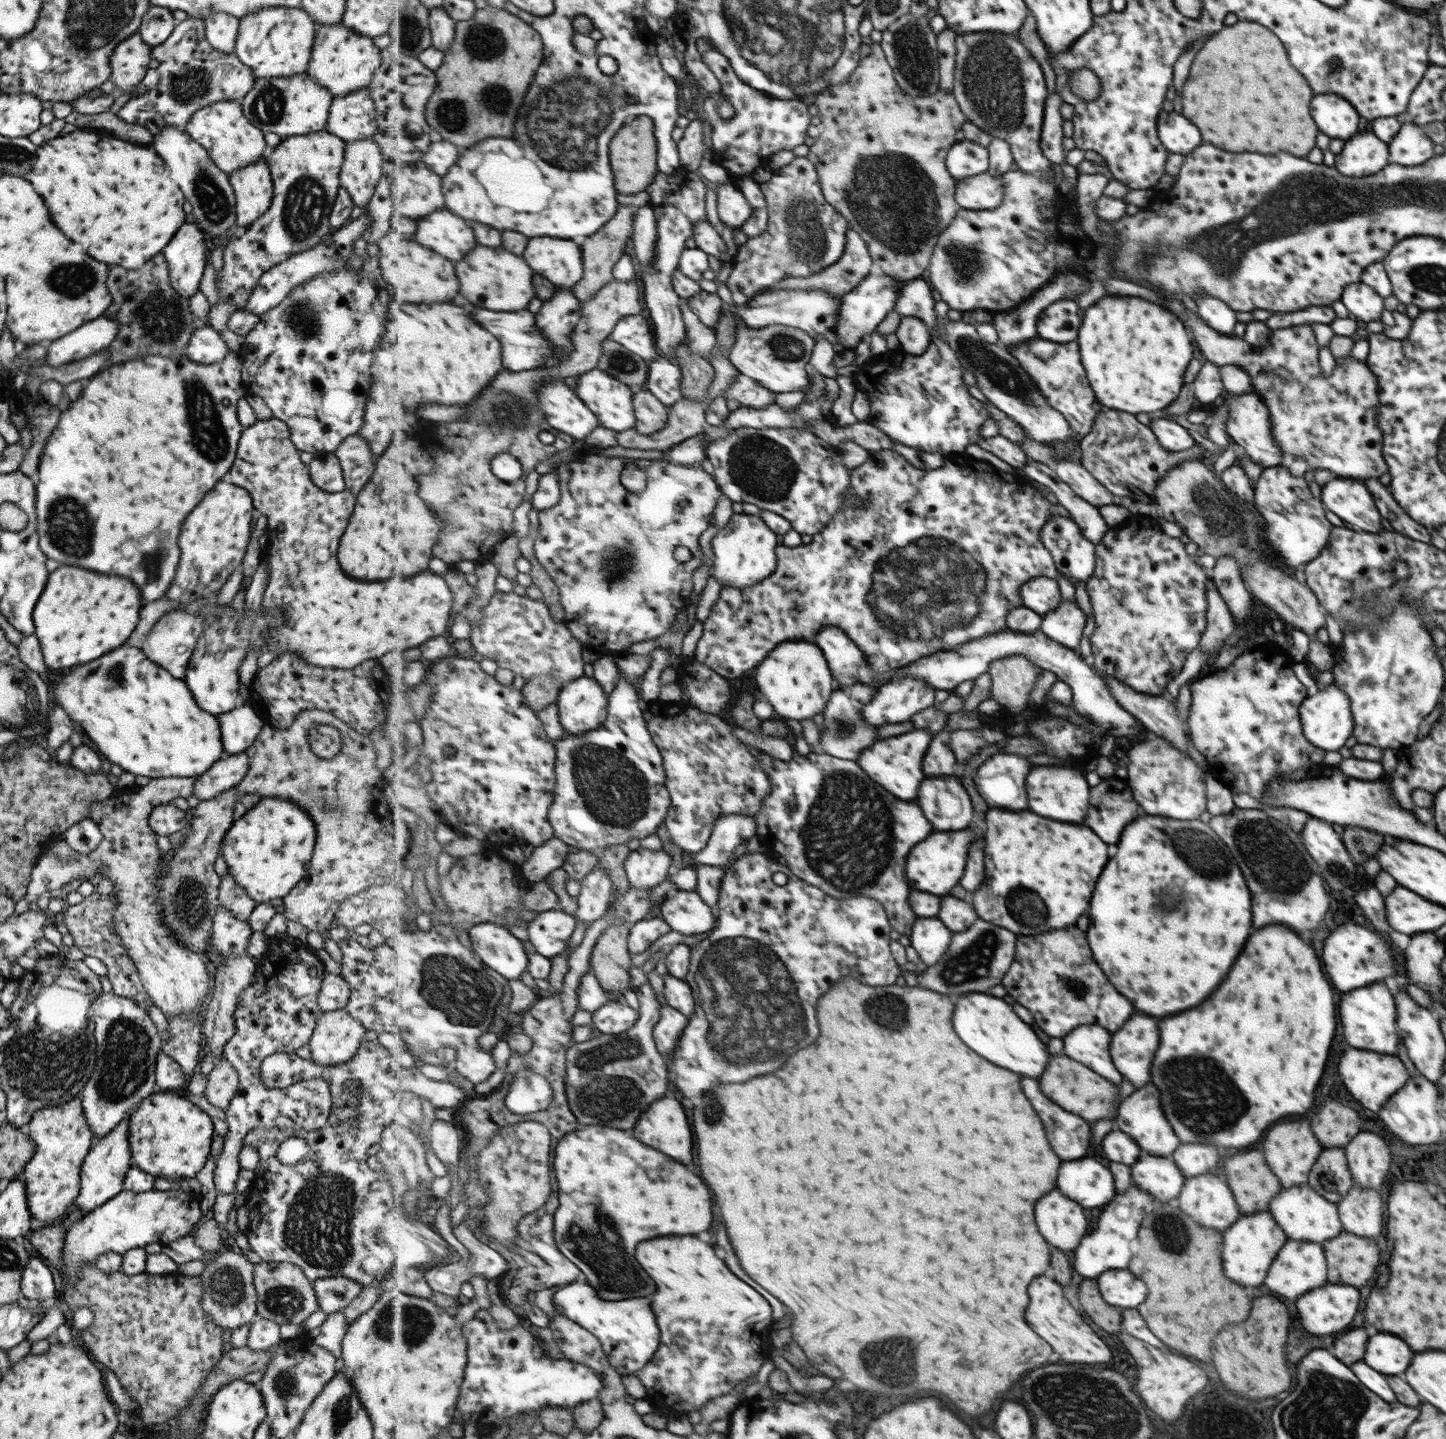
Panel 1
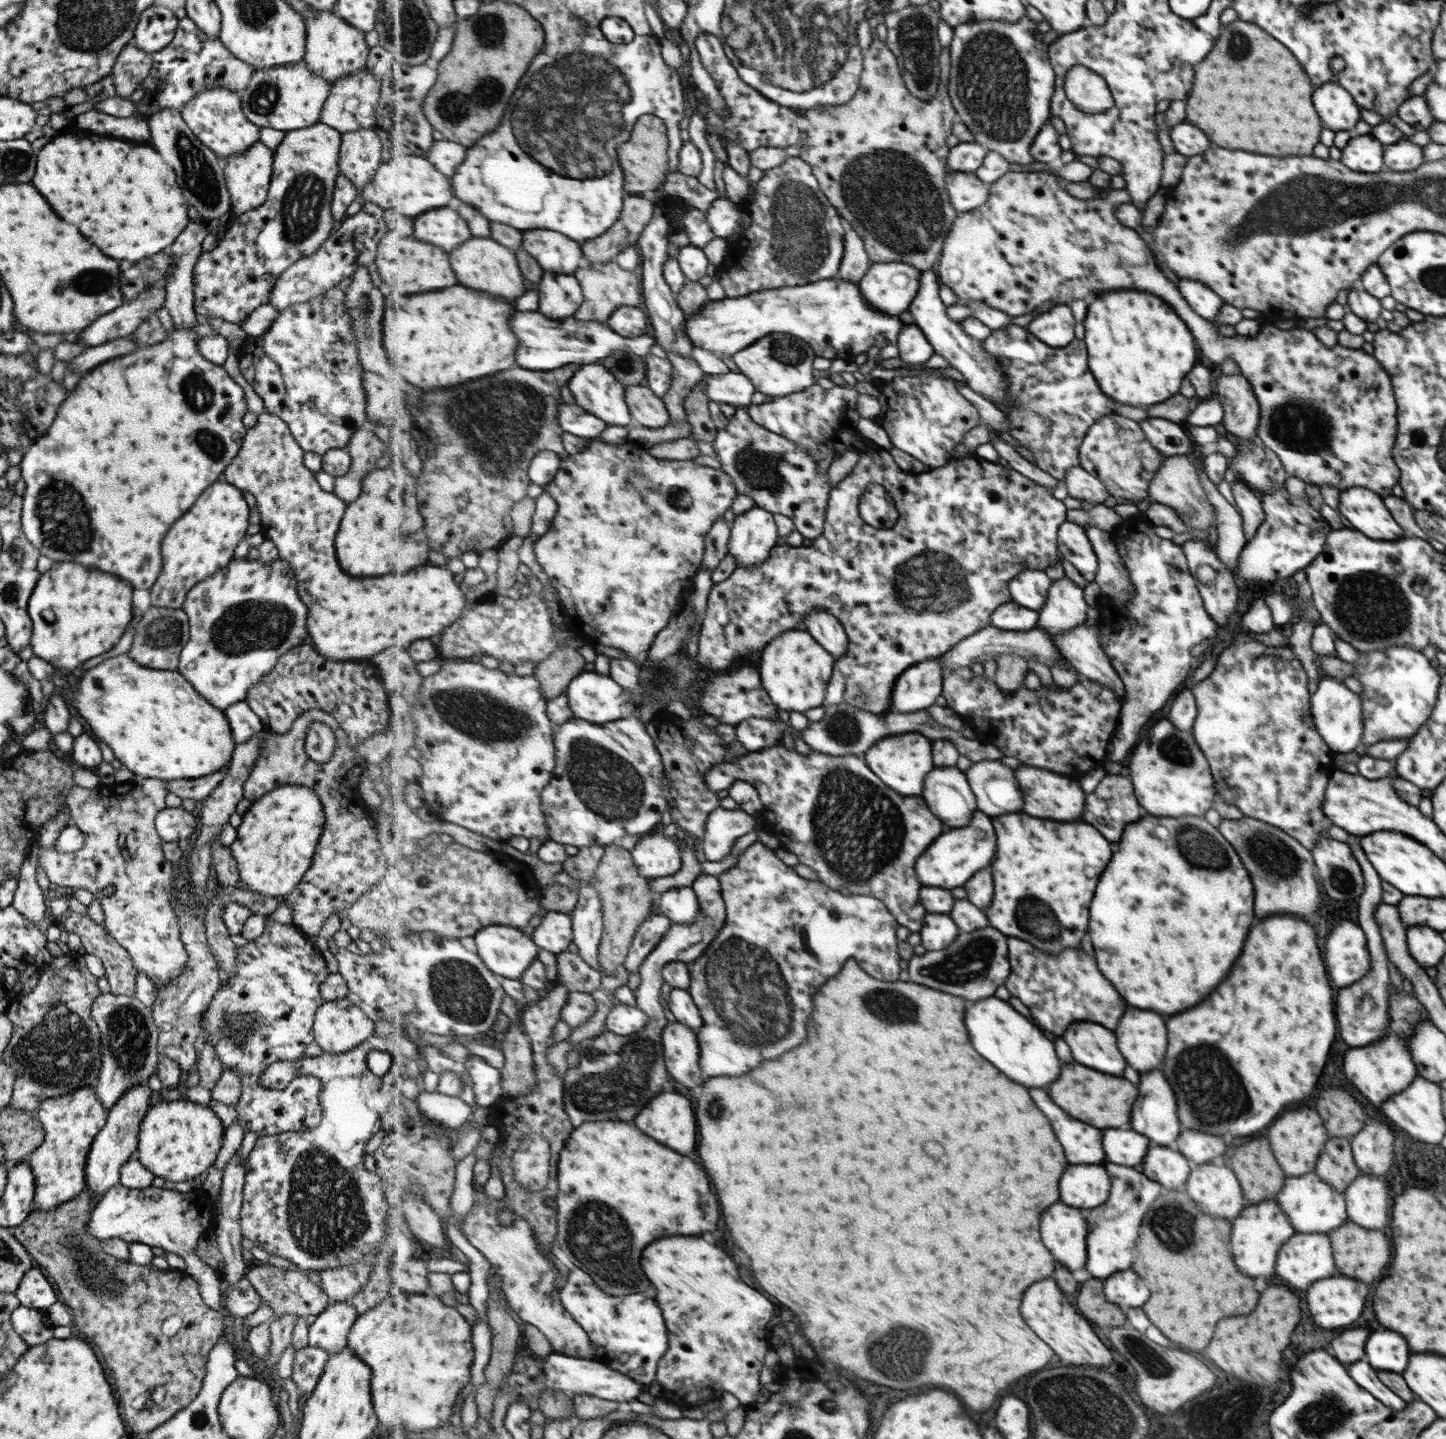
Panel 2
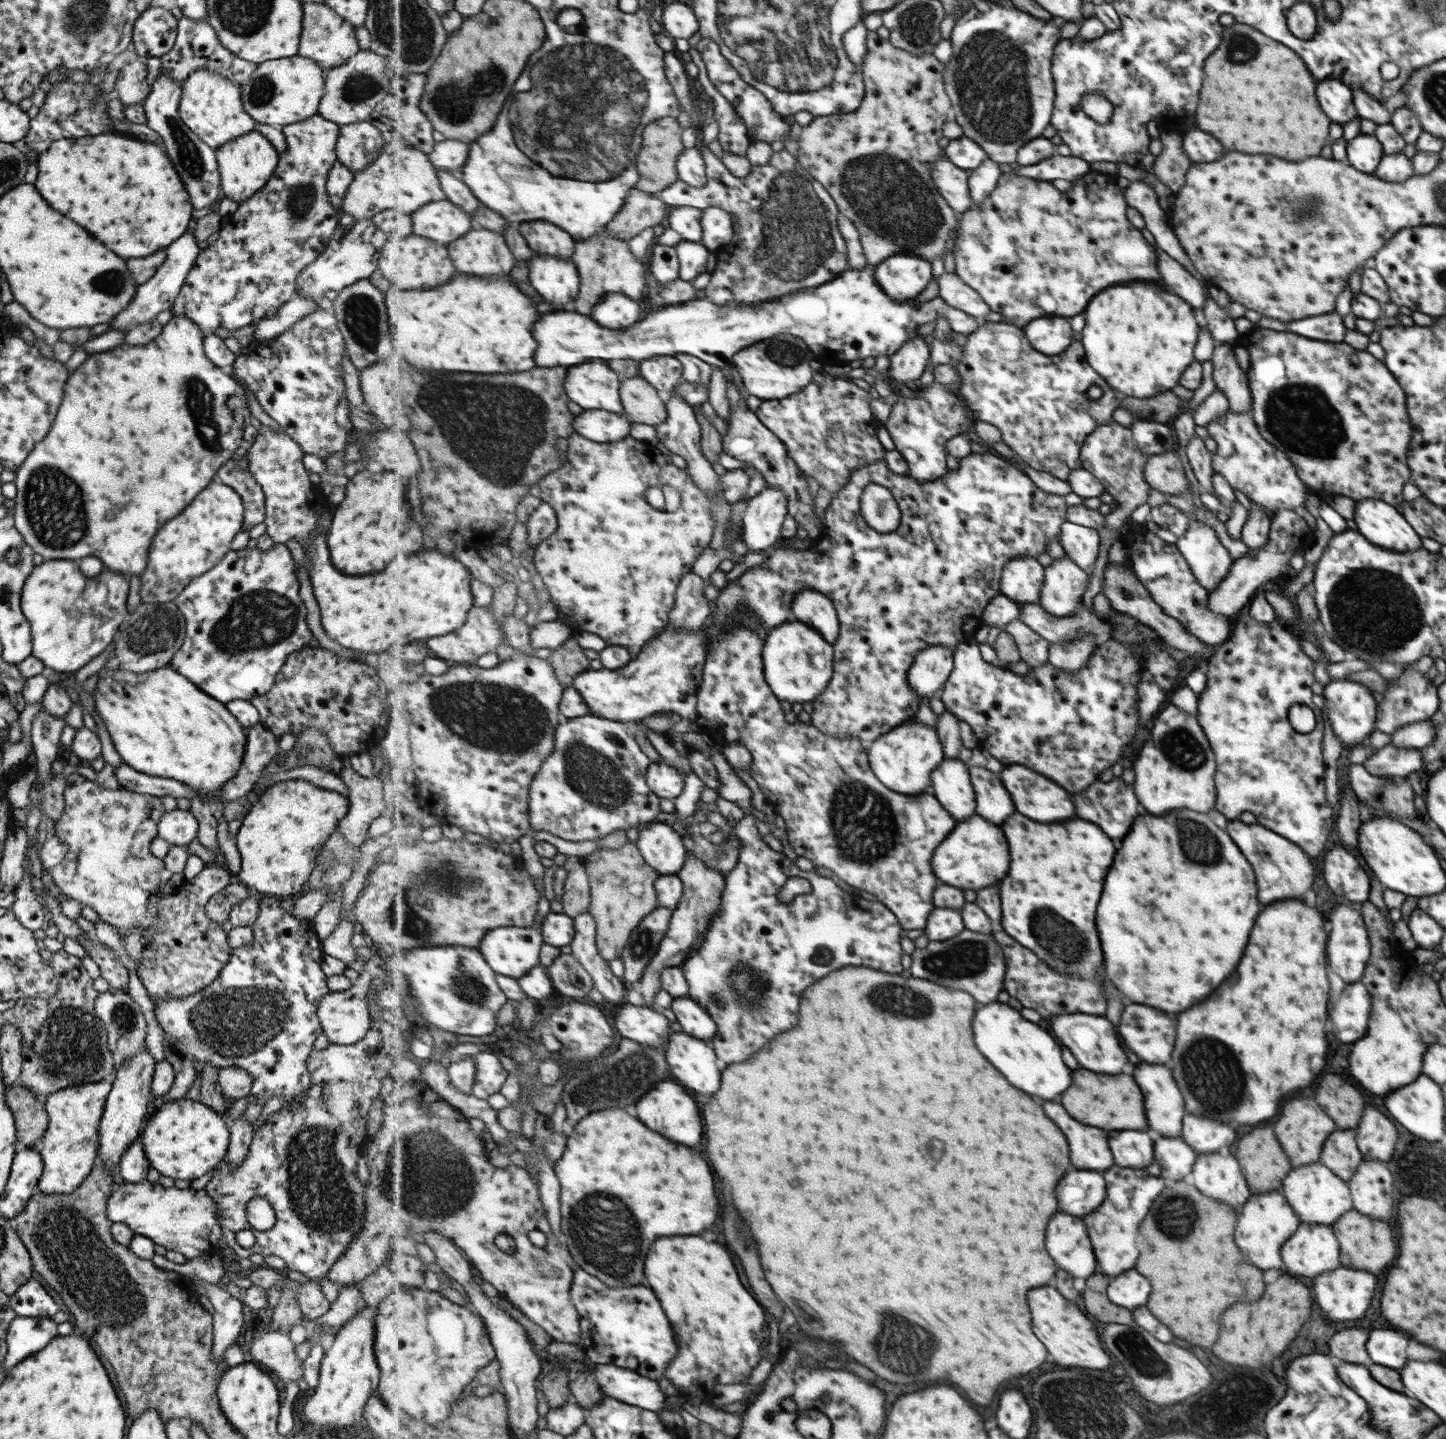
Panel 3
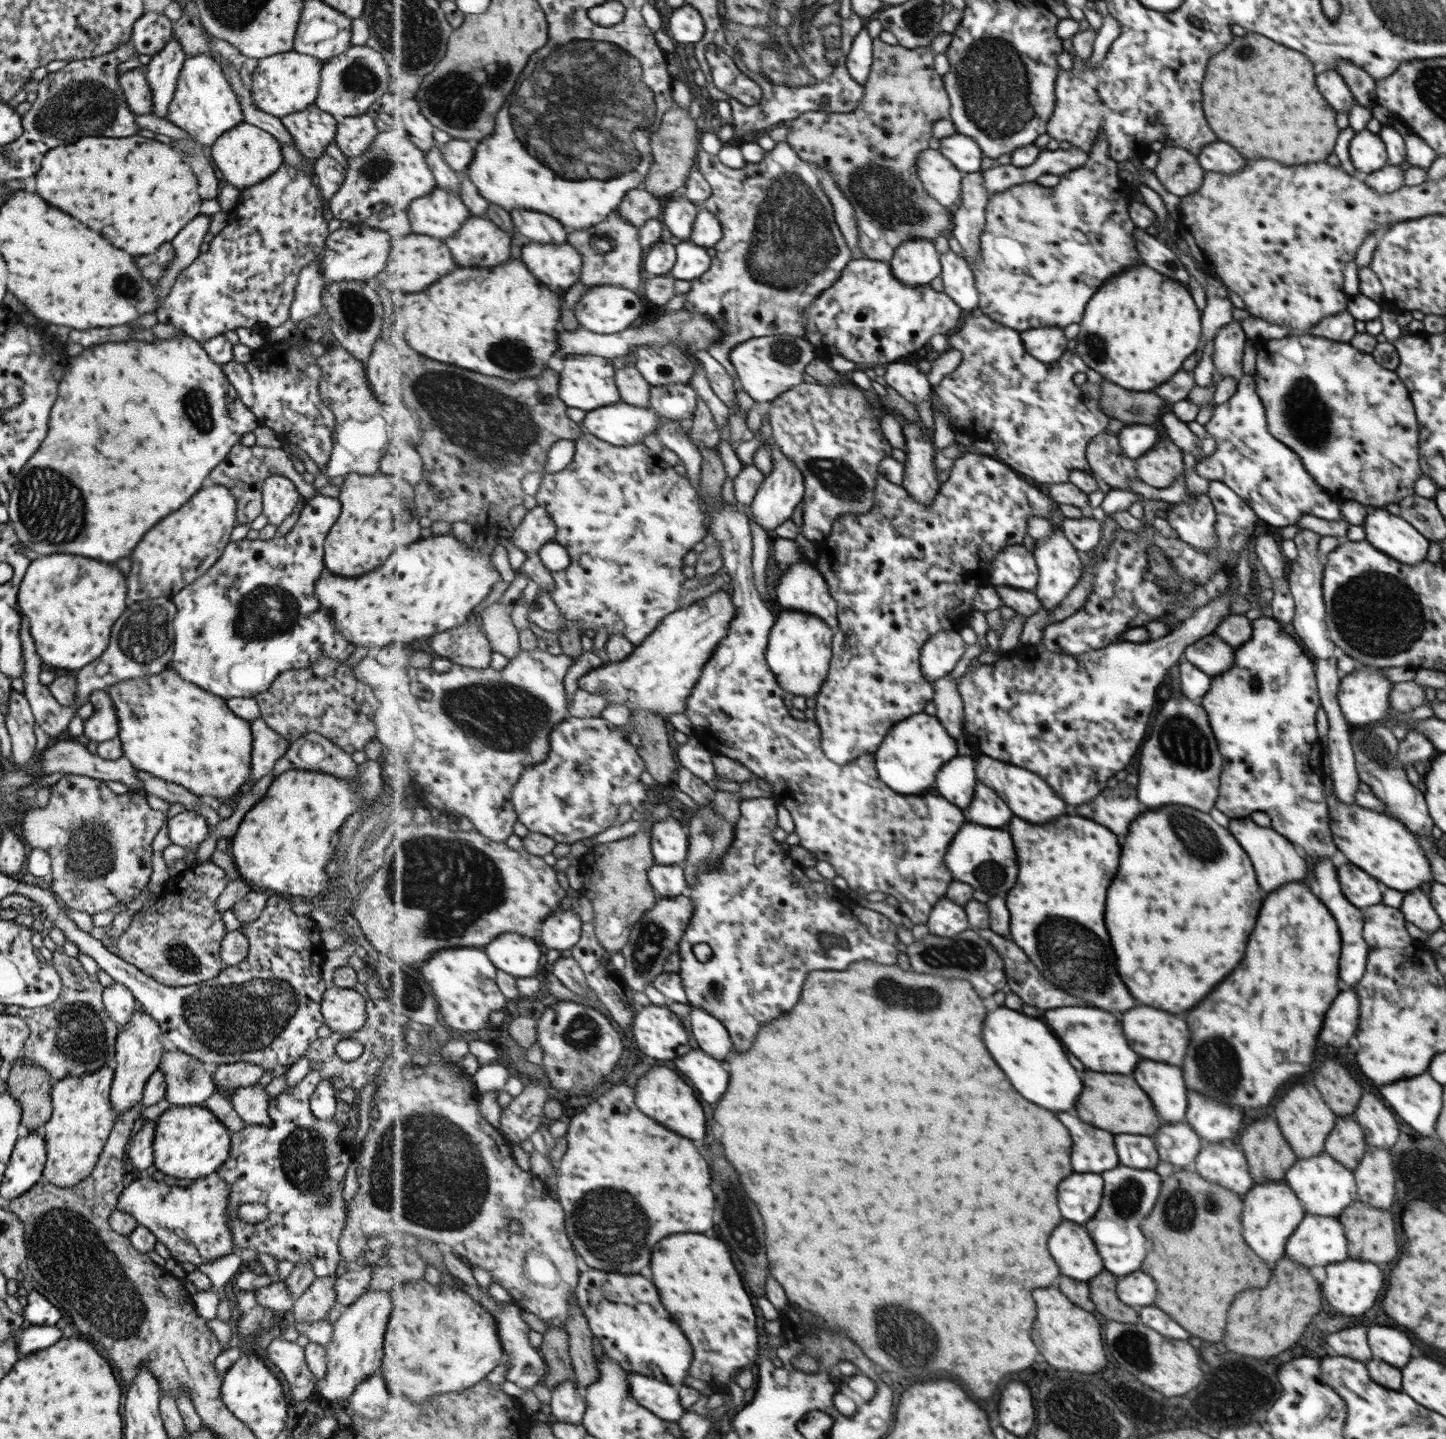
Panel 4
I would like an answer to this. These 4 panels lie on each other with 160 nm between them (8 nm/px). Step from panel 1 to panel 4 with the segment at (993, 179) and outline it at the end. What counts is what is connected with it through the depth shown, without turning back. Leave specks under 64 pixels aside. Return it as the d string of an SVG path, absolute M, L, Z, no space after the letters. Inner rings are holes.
M940 149L924 150L917 165L924 187L943 206L958 204L962 200L964 173Z

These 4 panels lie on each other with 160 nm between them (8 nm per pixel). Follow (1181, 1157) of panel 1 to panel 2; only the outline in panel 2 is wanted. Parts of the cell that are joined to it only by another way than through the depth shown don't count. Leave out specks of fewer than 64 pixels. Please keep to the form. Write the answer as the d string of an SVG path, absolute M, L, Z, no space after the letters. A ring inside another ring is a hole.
M1183 1130L1181 1142L1176 1141L1177 1151L1193 1165L1205 1164L1211 1158L1217 1158L1225 1150L1225 1142L1219 1136L1205 1134L1199 1130Z

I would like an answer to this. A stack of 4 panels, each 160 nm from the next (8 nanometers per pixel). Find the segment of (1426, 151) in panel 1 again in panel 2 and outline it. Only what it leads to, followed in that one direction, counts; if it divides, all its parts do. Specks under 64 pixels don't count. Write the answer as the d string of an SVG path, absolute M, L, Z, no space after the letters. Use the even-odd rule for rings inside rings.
M1406 138L1388 145L1383 154L1384 169L1397 172L1414 171L1423 163L1422 146L1415 145Z

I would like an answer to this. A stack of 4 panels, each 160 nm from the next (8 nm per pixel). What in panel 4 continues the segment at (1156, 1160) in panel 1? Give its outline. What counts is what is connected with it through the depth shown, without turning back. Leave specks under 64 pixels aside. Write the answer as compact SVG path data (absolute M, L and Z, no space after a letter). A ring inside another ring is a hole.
M1183 1122L1161 1126L1161 1130L1153 1134L1153 1142L1160 1160L1172 1164L1175 1170L1191 1167L1189 1164L1195 1162L1203 1143L1192 1127Z

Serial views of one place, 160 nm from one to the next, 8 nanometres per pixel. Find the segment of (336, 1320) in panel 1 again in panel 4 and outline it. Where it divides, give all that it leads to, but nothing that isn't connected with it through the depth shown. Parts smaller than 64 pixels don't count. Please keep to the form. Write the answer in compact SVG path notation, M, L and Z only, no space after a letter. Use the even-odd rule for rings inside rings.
M364 1265L337 1273L333 1284L336 1303L341 1307L347 1307L357 1300L369 1285L371 1270L371 1265Z

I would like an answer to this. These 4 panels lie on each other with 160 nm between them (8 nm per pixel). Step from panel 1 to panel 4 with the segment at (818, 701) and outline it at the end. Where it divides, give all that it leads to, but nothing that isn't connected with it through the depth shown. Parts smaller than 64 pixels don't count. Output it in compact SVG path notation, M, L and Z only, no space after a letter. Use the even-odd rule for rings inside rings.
M786 609L778 615L769 637L766 657L788 694L804 698L819 694L831 670L835 635L833 627L817 615L793 609Z

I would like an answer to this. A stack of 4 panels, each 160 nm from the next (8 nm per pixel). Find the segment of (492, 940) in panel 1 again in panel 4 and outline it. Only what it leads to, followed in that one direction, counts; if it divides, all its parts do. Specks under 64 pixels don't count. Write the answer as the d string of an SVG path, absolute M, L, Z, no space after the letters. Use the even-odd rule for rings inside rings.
M513 932L497 937L485 950L499 970L518 979L537 976L545 954L544 947L533 938Z

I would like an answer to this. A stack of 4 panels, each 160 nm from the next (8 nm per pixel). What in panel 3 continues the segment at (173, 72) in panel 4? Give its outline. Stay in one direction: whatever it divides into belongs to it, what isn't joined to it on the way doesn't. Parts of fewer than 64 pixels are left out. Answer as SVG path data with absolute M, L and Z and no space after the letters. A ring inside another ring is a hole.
M159 73L150 85L150 91L141 103L146 116L146 125L154 130L163 140L163 148L167 152L174 171L191 194L192 208L199 210L205 206L215 206L215 202L223 196L220 192L218 164L214 157L214 149L209 148L194 132L191 132L178 117L180 87L173 77Z

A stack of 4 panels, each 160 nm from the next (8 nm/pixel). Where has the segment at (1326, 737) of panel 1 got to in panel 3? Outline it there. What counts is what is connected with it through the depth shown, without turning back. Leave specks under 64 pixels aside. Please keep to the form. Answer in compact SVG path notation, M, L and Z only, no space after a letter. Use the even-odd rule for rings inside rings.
M1347 678L1332 679L1322 687L1321 696L1324 700L1323 714L1327 715L1330 729L1341 741L1342 747L1349 750L1361 744L1361 740L1373 730L1373 722L1376 722L1375 700L1368 687Z

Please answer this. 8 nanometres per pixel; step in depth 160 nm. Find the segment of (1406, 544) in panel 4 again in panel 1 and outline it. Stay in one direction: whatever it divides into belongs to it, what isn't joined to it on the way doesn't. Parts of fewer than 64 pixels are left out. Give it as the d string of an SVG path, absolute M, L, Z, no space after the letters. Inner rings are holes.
M1332 477L1323 486L1321 502L1325 509L1336 514L1343 522L1354 524L1363 532L1375 534L1381 530L1382 518L1377 522L1377 508L1361 481Z

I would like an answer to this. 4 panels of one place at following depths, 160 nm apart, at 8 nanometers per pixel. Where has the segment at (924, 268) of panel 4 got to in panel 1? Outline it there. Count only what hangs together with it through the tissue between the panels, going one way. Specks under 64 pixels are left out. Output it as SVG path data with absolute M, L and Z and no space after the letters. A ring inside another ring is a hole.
M874 271L856 289L842 297L837 321L837 336L840 349L856 348L861 340L875 332L875 328L887 318L887 314L896 310L902 281L885 272Z

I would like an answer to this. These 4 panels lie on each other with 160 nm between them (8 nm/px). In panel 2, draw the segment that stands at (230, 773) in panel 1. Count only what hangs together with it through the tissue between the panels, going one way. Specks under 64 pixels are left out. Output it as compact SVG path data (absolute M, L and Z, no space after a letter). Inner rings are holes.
M221 768L219 772L213 772L209 776L201 776L194 779L167 780L164 783L168 794L173 794L181 799L203 802L210 792L213 791L213 788L217 786L217 783L224 778L225 772L225 768Z

